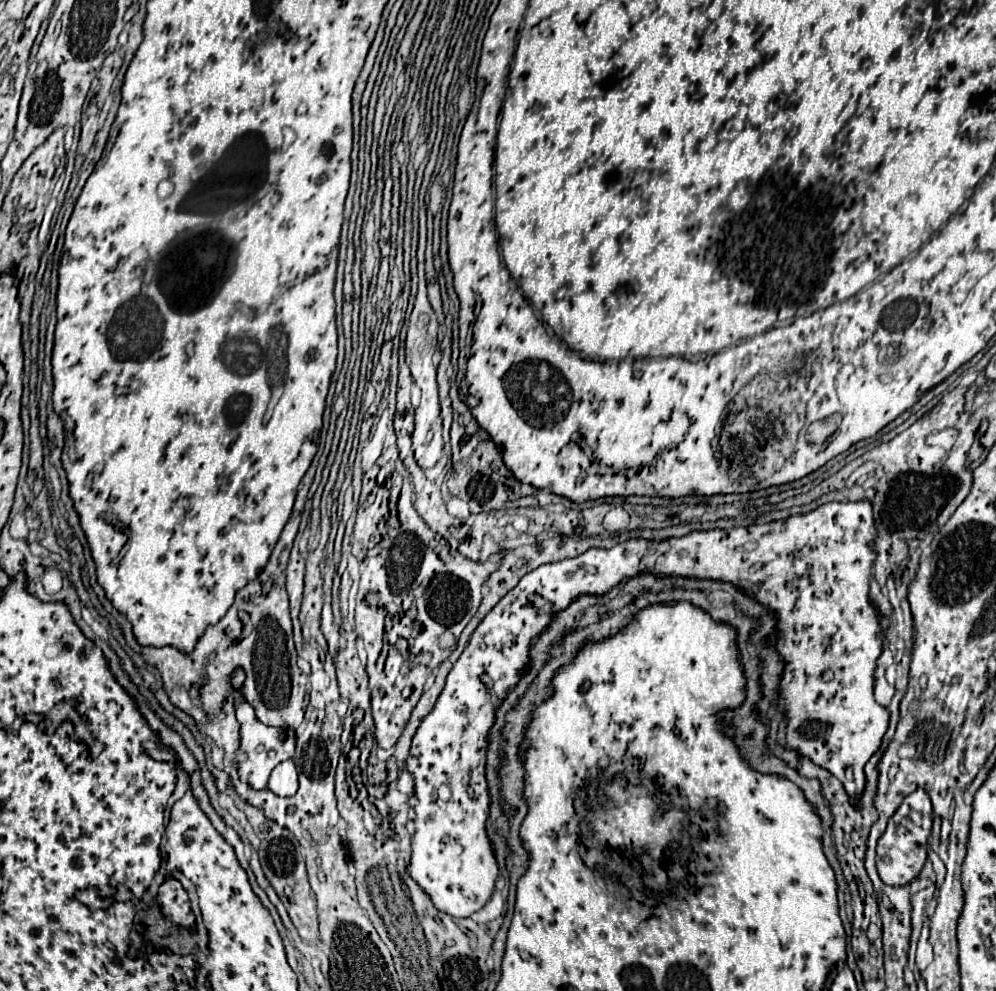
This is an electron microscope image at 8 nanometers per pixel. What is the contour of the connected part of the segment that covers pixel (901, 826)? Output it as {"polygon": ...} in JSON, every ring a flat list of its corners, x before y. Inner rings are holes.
{"polygon":[[923,788,911,792,897,812,891,816,885,834,877,842,877,870,885,884,905,886,915,880,927,860,927,840,931,836,933,826,933,806,929,794]]}

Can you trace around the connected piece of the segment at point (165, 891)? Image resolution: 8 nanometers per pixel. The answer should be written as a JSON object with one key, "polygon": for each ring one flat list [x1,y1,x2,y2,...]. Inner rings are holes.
{"polygon":[[167,878,157,894,157,902,161,902,161,910,173,920,183,926,195,926,195,916,191,912,191,904,187,892,175,878]]}

